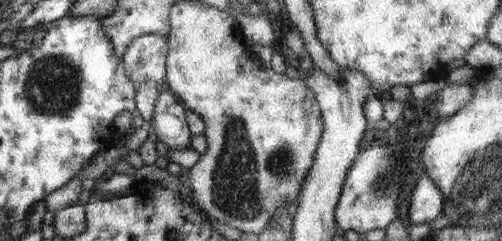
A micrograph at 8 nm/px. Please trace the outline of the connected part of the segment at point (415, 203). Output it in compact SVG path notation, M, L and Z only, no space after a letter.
M419 172L417 182L409 200L409 222L427 224L441 217L443 212L443 193L437 183L426 172Z

